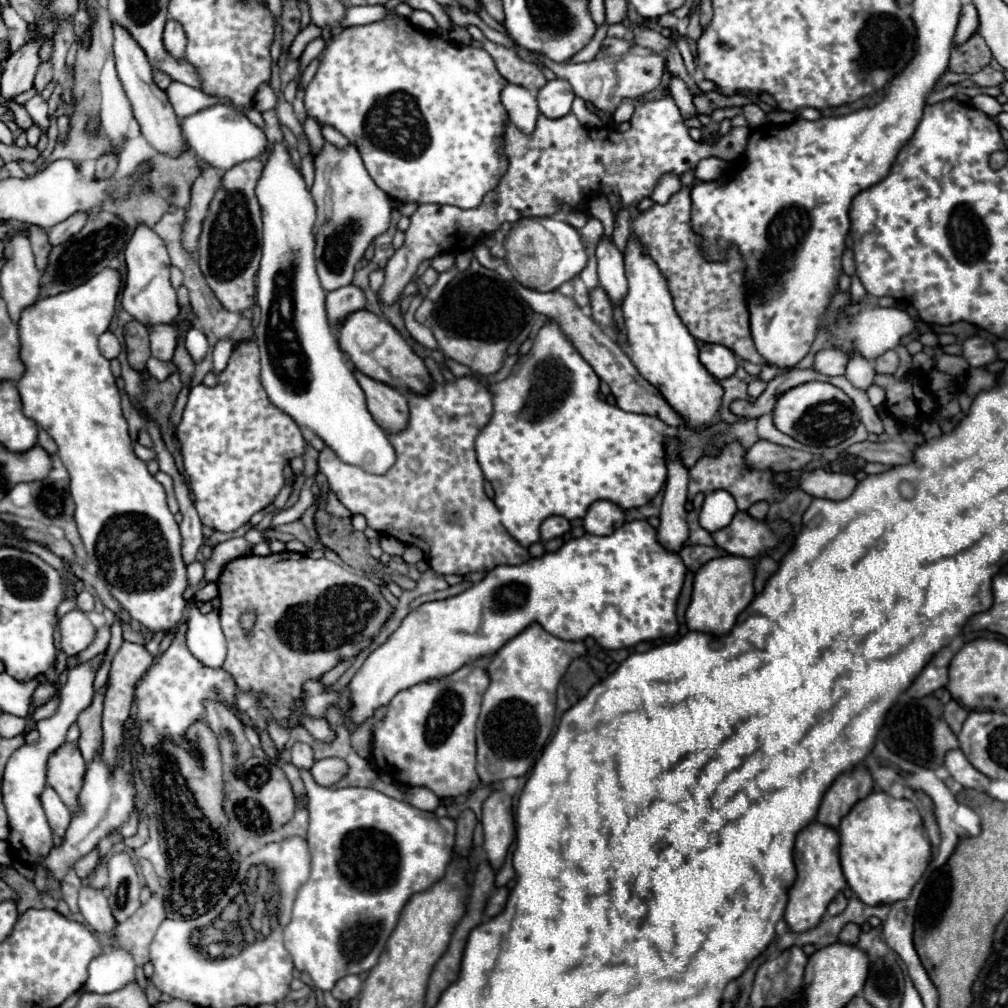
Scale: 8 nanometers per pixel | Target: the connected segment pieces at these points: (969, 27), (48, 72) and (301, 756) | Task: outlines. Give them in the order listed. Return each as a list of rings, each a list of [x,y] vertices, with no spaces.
[[[966,4],[960,14],[958,30],[956,30],[956,44],[966,42],[978,30],[978,12],[974,4]]]
[[[46,60],[46,62],[40,64],[40,68],[38,68],[38,72],[36,72],[36,80],[34,80],[34,84],[36,84],[36,88],[38,88],[38,94],[42,92],[42,88],[44,88],[50,80],[52,80],[52,64],[50,64],[50,60]]]
[[[294,744],[292,748],[292,764],[296,768],[304,768],[304,770],[310,770],[312,764],[314,764],[314,754],[312,754],[312,748],[308,744]]]

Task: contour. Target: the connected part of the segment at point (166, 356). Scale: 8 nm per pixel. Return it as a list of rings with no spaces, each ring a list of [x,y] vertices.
[[[158,324],[150,330],[150,346],[152,356],[162,362],[172,362],[172,354],[176,348],[176,330],[170,324]]]

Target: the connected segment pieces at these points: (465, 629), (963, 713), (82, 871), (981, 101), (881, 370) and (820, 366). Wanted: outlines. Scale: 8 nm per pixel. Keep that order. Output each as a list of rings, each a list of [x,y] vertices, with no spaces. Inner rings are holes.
[[[646,520],[626,522],[610,536],[584,534],[582,538],[568,540],[556,552],[544,554],[542,558],[532,558],[526,564],[496,566],[478,582],[478,586],[474,584],[458,596],[426,602],[412,610],[402,620],[400,628],[366,658],[364,666],[348,684],[352,700],[348,726],[360,726],[374,714],[378,706],[388,704],[404,688],[426,682],[430,678],[448,676],[480,656],[496,654],[510,638],[514,638],[532,622],[542,624],[546,632],[562,640],[582,640],[592,636],[602,648],[608,650],[632,648],[644,640],[674,636],[678,630],[676,600],[682,590],[684,576],[686,566],[680,556],[664,550],[658,544],[656,530]]]
[[[950,700],[950,702],[944,706],[944,720],[948,722],[948,726],[952,728],[954,734],[960,732],[966,716],[968,716],[968,710],[966,710],[964,706],[960,706],[956,700]]]
[[[94,848],[94,852],[82,856],[82,858],[78,860],[78,878],[90,876],[90,874],[94,872],[96,864],[98,864],[98,858],[100,858],[100,856],[98,856],[98,850],[96,850],[96,848]]]
[[[978,94],[978,96],[974,96],[974,98],[972,98],[972,106],[978,108],[978,110],[982,110],[984,114],[988,114],[990,118],[996,118],[996,116],[1002,112],[1000,102],[998,102],[996,98],[988,96],[988,94]]]
[[[894,350],[884,352],[874,360],[874,368],[878,374],[894,374],[898,368],[898,354]]]
[[[828,348],[828,350],[820,350],[814,356],[812,368],[816,368],[816,372],[820,372],[824,376],[842,376],[846,370],[846,364],[848,364],[846,354],[838,352],[834,348]]]

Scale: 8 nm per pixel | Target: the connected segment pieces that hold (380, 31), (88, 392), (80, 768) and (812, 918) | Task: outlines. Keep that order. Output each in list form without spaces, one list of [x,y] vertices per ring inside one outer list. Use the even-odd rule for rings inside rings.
[[[388,12],[378,22],[364,24],[364,26],[350,26],[350,28],[344,28],[338,36],[332,36],[330,42],[326,44],[326,48],[318,56],[320,64],[318,64],[318,70],[316,70],[312,82],[306,86],[306,94],[304,94],[306,112],[308,112],[308,116],[312,116],[318,122],[318,126],[336,128],[340,134],[344,134],[358,148],[368,174],[390,198],[394,198],[402,204],[416,202],[416,204],[452,204],[452,206],[458,206],[464,210],[478,208],[482,204],[484,196],[488,192],[496,190],[500,178],[508,172],[508,158],[502,152],[508,112],[500,102],[500,88],[504,88],[504,84],[508,84],[508,80],[498,72],[494,58],[484,48],[458,46],[454,42],[444,40],[442,36],[418,30],[416,26],[412,26],[406,20],[408,18],[404,18],[396,12]],[[396,94],[402,96],[402,102],[388,102],[388,100],[396,100],[394,98]]]
[[[104,268],[104,272],[98,272],[82,286],[42,298],[26,308],[18,322],[20,358],[26,366],[26,374],[16,386],[24,414],[42,426],[58,444],[58,456],[70,474],[70,494],[76,502],[78,532],[92,564],[100,568],[100,580],[132,620],[140,622],[148,632],[158,634],[172,632],[182,622],[188,604],[184,598],[188,578],[180,552],[180,530],[168,510],[166,492],[132,450],[132,438],[120,408],[120,390],[110,372],[110,362],[98,350],[98,336],[110,326],[120,284],[120,272],[116,268]]]
[[[76,744],[60,746],[48,760],[48,784],[58,792],[62,802],[76,812],[78,810],[78,792],[84,780],[86,762]]]
[[[818,820],[810,822],[796,836],[794,862],[796,862],[798,878],[788,892],[788,904],[786,904],[784,918],[794,932],[806,932],[820,922],[830,900],[846,886],[846,878],[844,878],[842,868],[840,868],[840,836],[838,836],[838,830],[832,826],[820,824]]]

